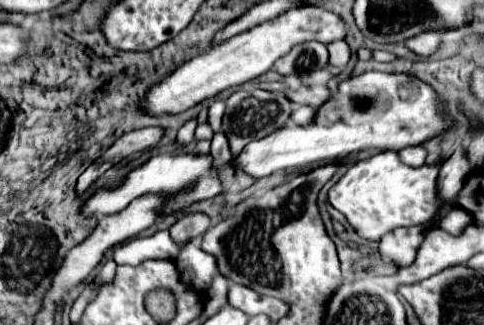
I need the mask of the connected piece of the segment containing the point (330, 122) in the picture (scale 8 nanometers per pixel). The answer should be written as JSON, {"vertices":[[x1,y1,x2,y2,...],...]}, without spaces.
{"vertices":[[370,71,340,83,336,95,326,101,318,113,318,121,308,127,282,127,280,131,250,141,236,163,254,179,288,167,306,167,338,159,344,155,368,151,400,151,404,147,422,145,456,127,456,119,448,111,446,99,416,75]]}

